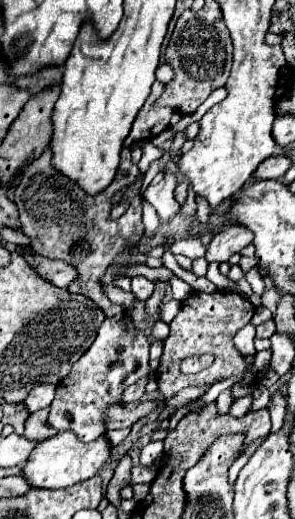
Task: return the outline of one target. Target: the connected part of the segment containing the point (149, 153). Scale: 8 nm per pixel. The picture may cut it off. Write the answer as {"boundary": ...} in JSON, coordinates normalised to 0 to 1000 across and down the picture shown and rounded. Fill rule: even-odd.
{"boundary":[[[495,270],[492,276],[495,277],[481,285],[481,303],[464,316],[481,339],[492,337],[519,310],[546,304],[556,299],[556,291],[546,285],[519,279],[512,270]]]}

